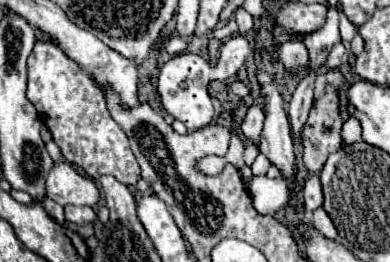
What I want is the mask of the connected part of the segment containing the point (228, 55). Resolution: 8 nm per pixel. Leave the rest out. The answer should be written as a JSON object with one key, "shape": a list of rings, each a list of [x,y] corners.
{"shape":[[[237,35],[237,37],[229,39],[227,43],[223,43],[221,57],[217,63],[209,63],[203,57],[193,55],[193,53],[175,55],[159,71],[157,91],[161,95],[161,105],[173,119],[181,121],[189,131],[199,131],[199,129],[207,127],[213,121],[213,103],[207,93],[207,85],[211,81],[223,81],[223,79],[235,75],[241,69],[241,65],[245,63],[245,59],[249,57],[249,53],[251,53],[249,39],[243,35]]]}

